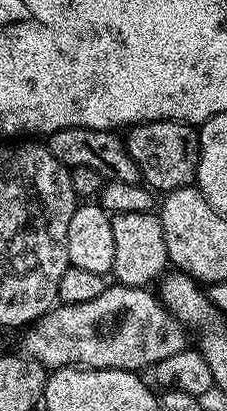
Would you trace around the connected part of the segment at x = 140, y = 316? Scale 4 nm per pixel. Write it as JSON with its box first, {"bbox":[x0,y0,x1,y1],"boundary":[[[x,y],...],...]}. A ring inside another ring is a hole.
{"bbox":[23,284,186,371],"boundary":[[[109,284],[102,296],[94,296],[94,300],[86,300],[82,304],[57,304],[23,331],[23,353],[43,364],[49,371],[61,370],[63,366],[86,370],[147,371],[158,360],[166,360],[166,356],[174,356],[174,352],[183,350],[186,346],[184,327],[173,321],[157,297],[148,291],[149,289],[138,286]]]}

